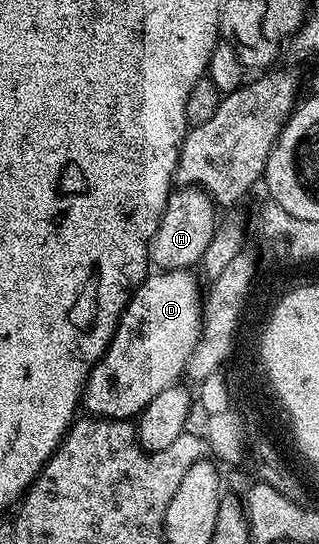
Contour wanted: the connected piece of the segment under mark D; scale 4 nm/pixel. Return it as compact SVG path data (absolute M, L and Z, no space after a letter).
M192 269L153 272L134 290L105 355L93 365L93 371L85 382L83 406L89 409L86 411L90 415L98 418L136 419L147 408L147 404L159 396L159 392L174 385L180 379L177 377L186 373L189 357L200 341L202 332L203 290L197 287L197 278L193 273Z

